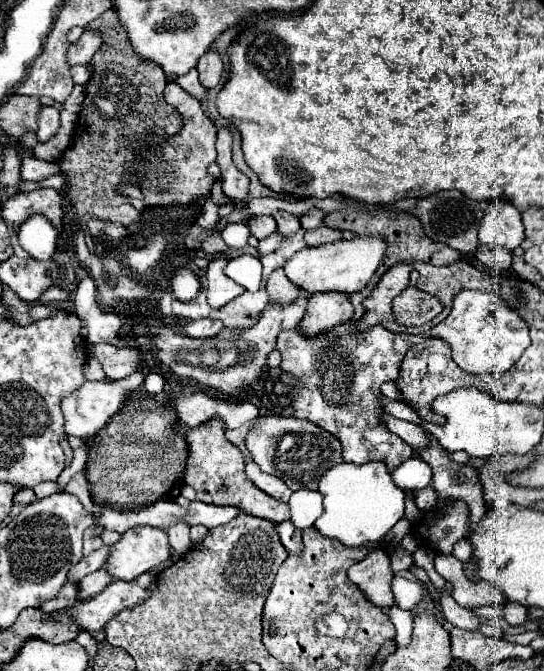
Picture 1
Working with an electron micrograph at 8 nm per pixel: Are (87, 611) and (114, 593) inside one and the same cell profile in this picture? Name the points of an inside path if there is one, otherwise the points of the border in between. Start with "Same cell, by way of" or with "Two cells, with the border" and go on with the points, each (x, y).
Same cell, by way of (101, 604)

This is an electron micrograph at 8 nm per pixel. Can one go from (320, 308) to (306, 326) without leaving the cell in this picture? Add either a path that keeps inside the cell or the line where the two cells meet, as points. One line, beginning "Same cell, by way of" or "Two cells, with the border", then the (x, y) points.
Same cell, by way of (315, 317)

